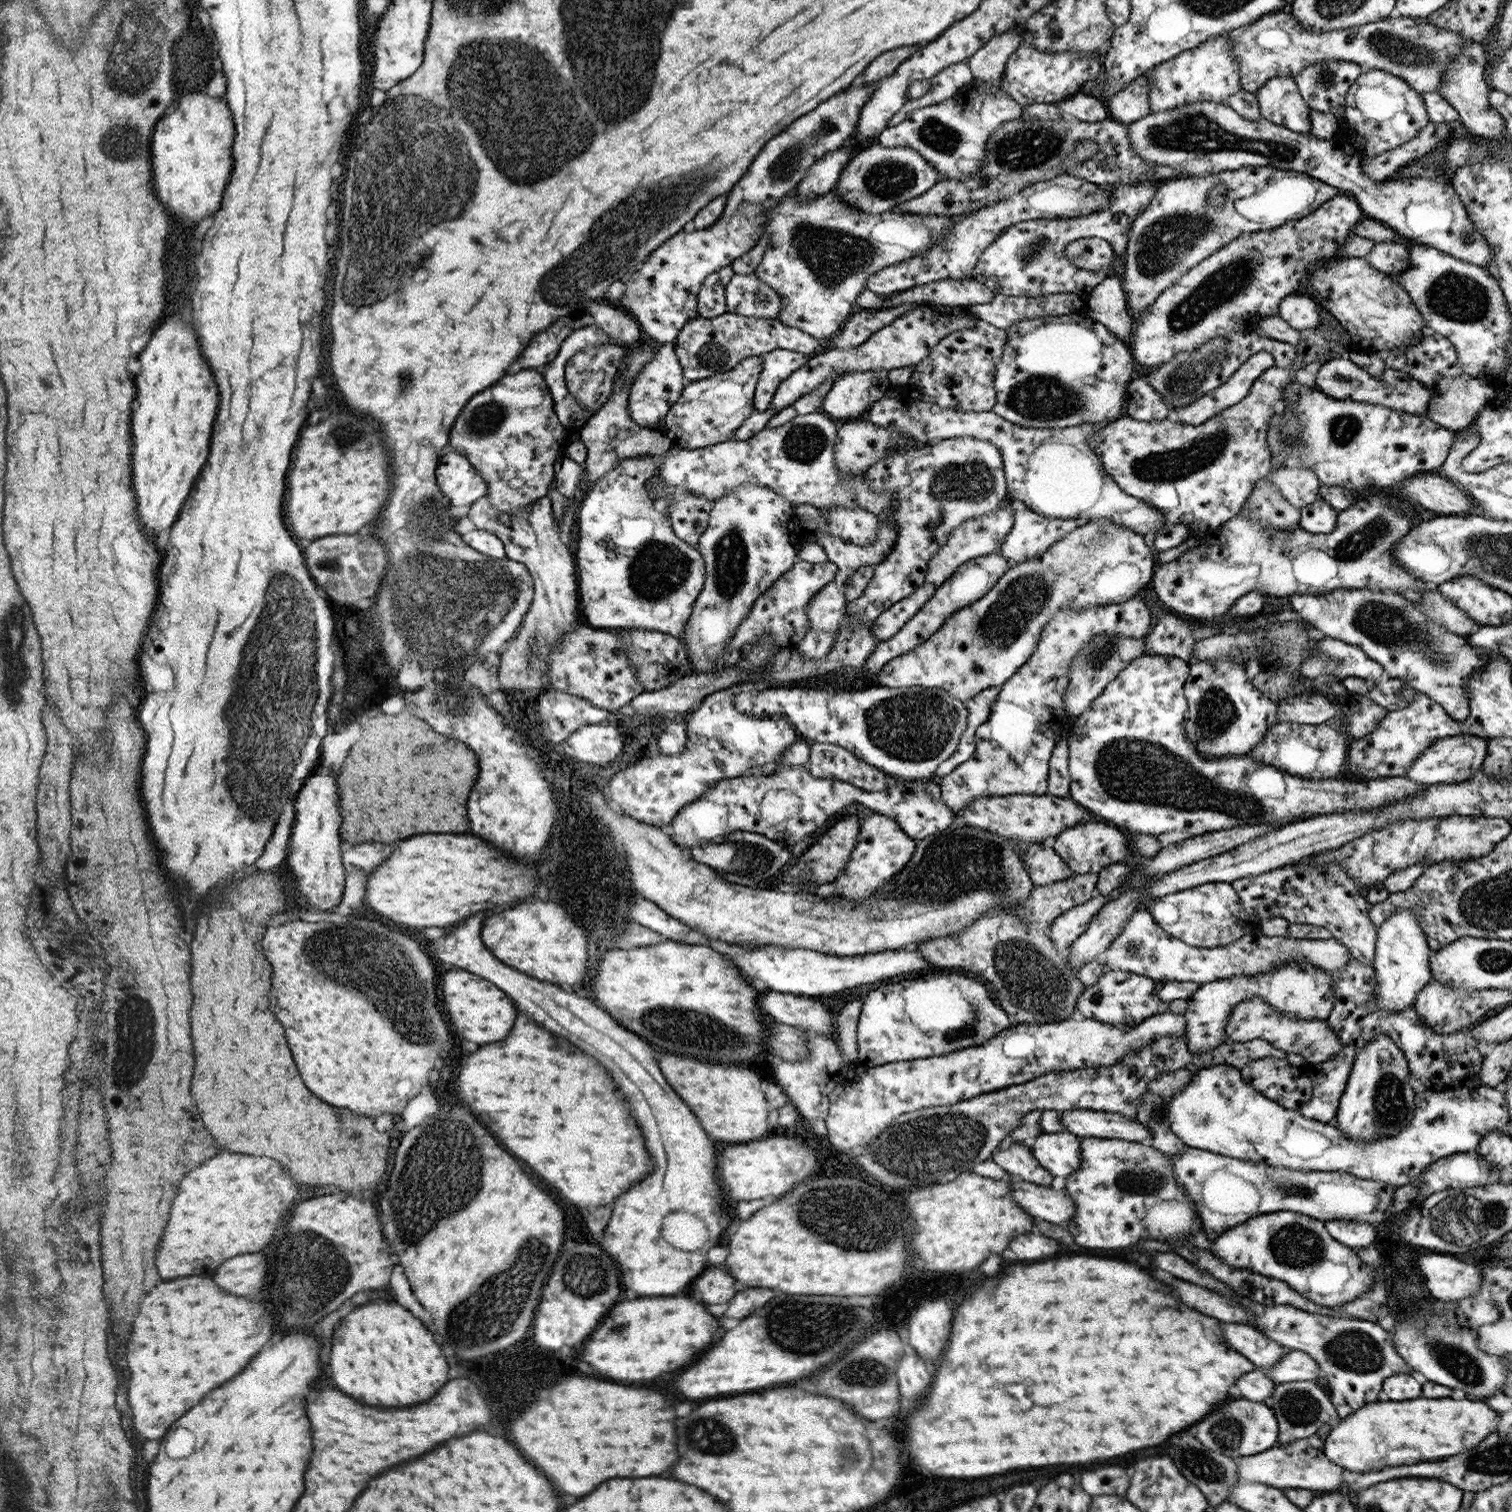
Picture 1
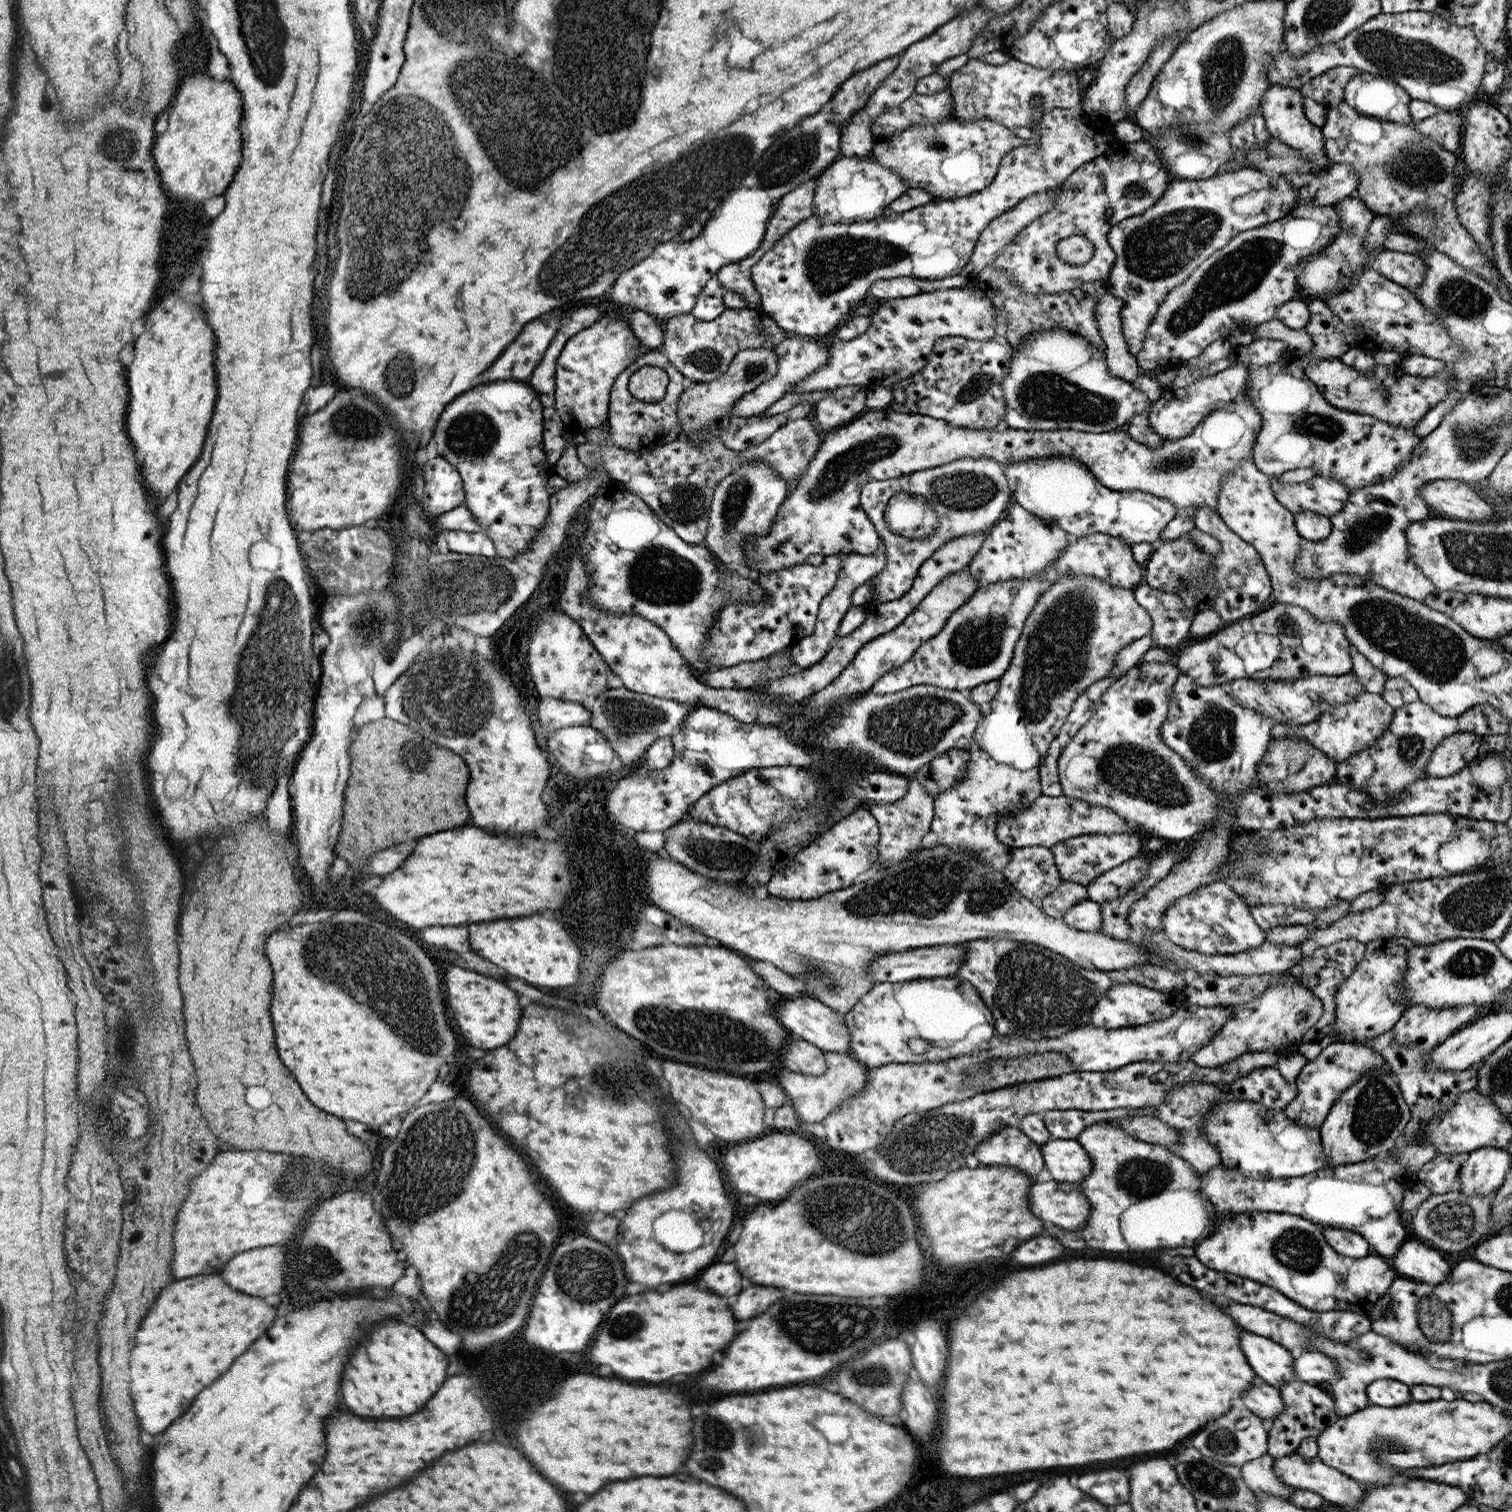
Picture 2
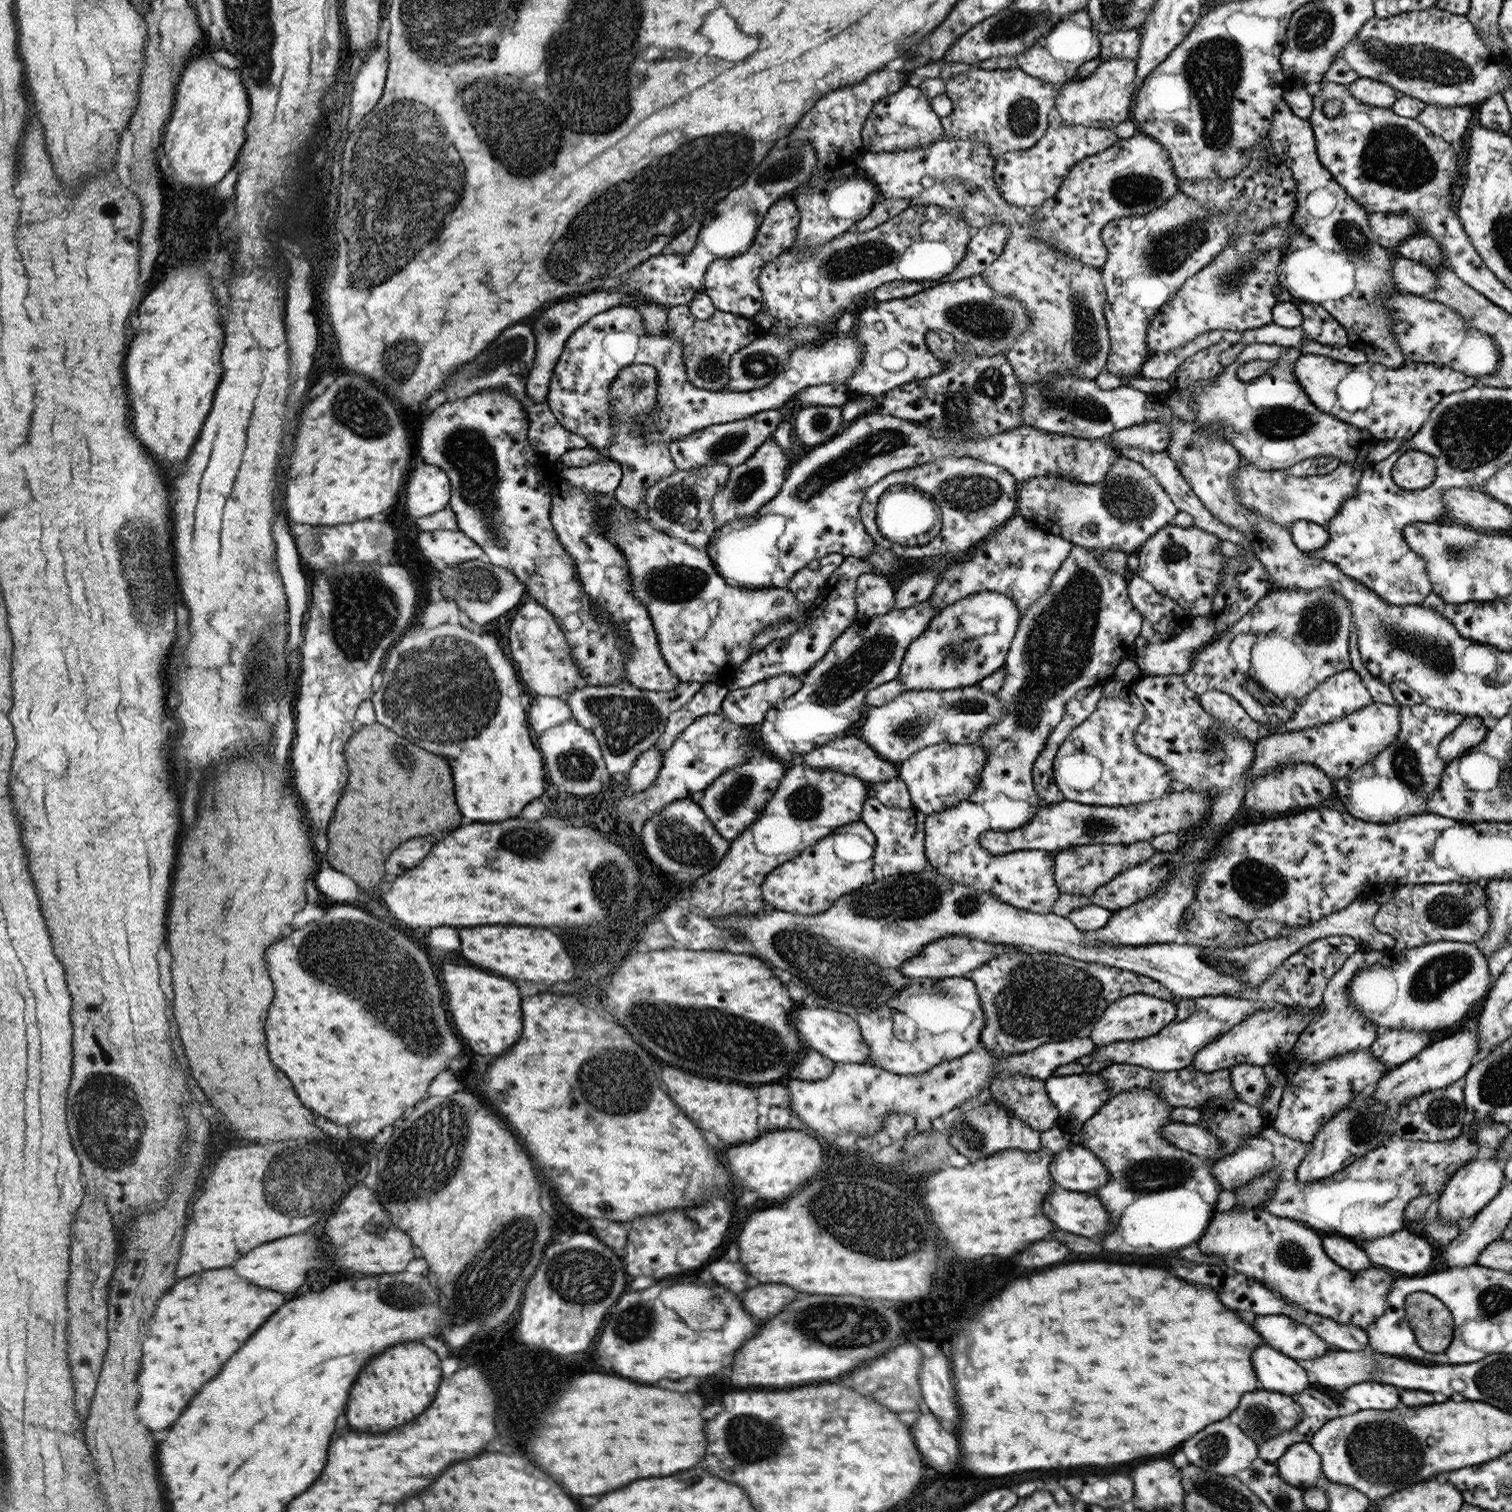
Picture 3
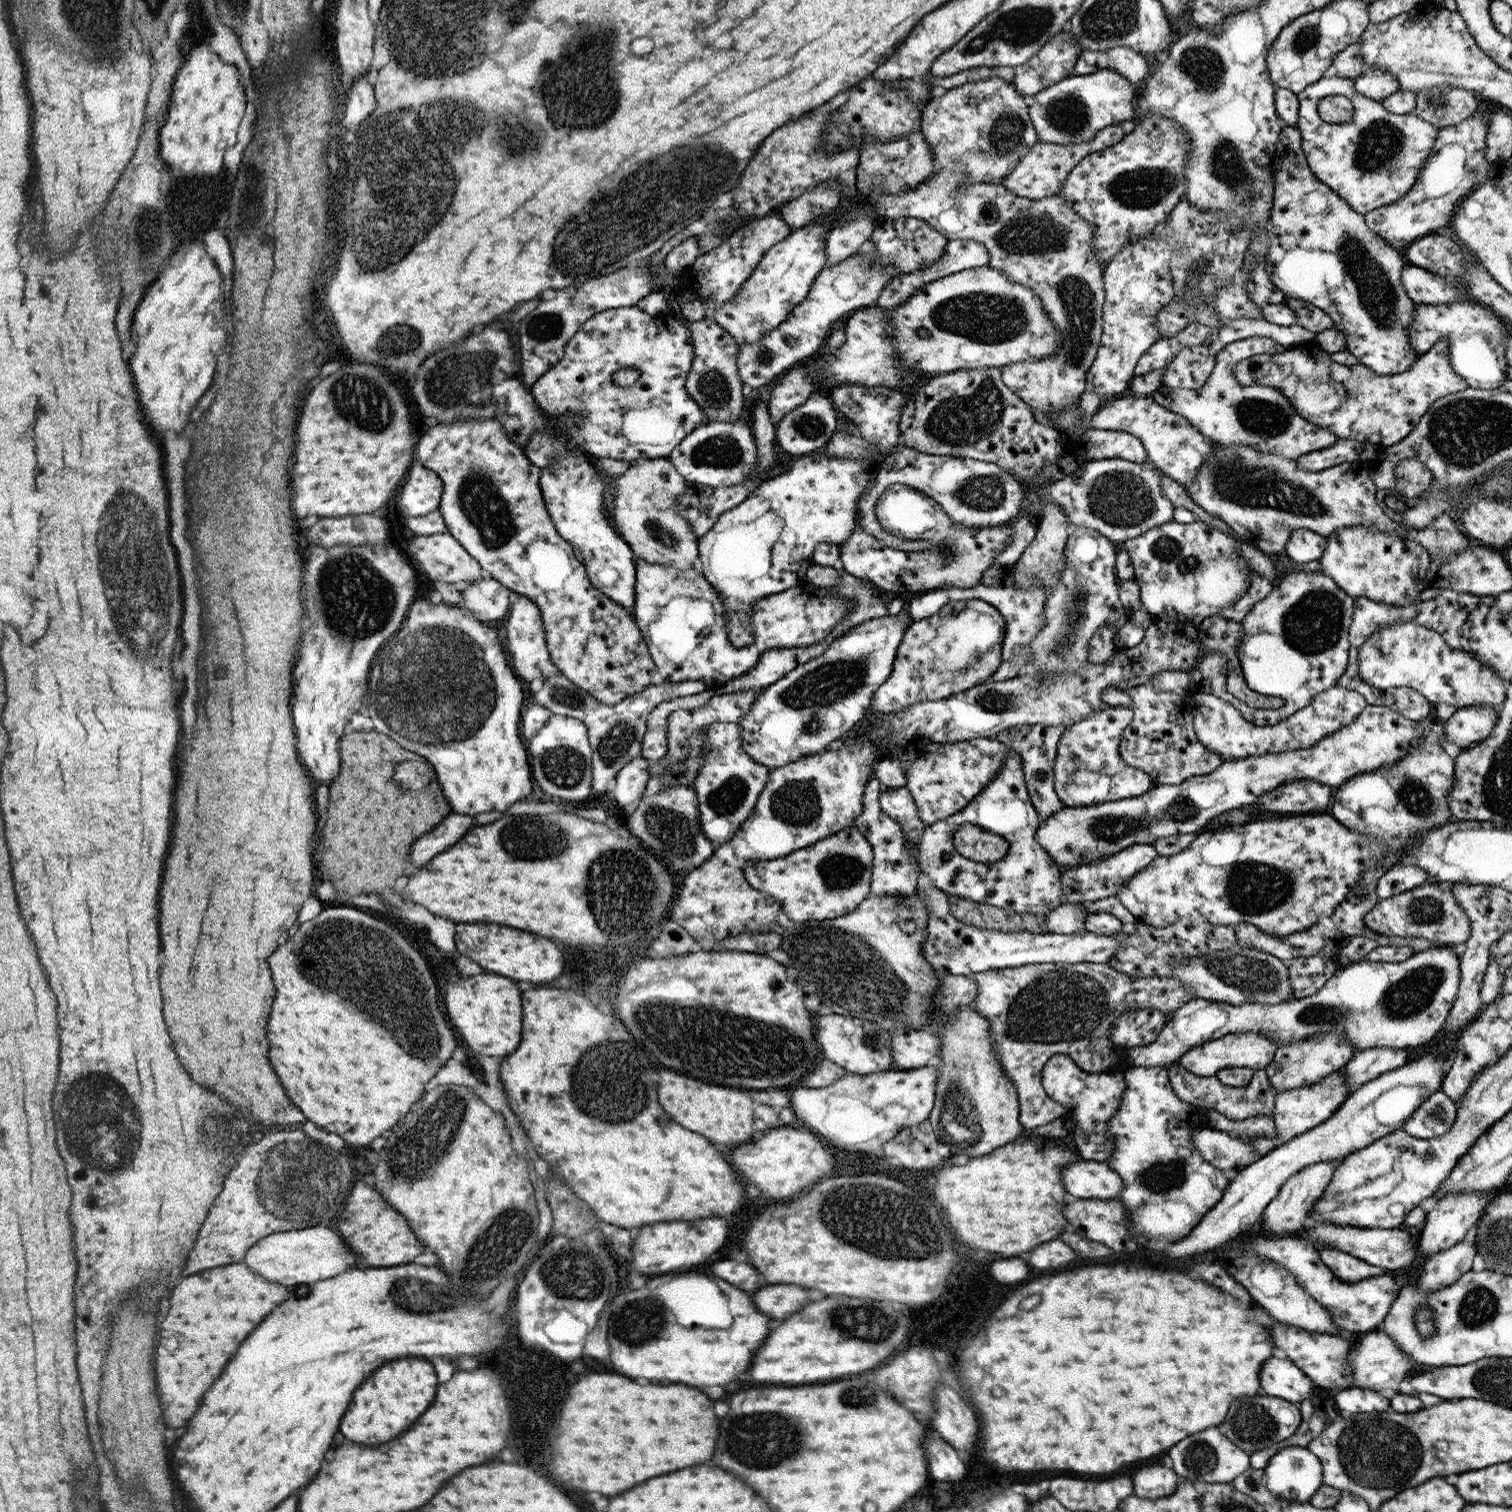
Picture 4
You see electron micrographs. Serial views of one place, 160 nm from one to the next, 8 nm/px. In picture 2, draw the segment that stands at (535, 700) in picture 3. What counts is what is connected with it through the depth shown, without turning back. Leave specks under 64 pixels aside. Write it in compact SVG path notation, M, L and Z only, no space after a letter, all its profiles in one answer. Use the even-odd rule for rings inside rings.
M541 697L538 705L540 726L549 734L559 728L590 724L590 711L576 701Z

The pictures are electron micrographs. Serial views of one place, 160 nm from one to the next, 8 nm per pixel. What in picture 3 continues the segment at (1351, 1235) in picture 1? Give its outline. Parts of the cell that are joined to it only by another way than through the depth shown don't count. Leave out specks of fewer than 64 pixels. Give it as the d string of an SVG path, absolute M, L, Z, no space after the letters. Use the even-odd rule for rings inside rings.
M1323 1234L1323 1249L1342 1268L1352 1272L1368 1270L1373 1264L1357 1240L1339 1234Z

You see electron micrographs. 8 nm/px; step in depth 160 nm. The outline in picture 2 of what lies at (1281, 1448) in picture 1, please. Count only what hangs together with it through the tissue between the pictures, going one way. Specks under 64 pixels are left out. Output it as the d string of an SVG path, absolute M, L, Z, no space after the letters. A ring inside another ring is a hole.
M1297 1452L1282 1458L1275 1458L1274 1474L1280 1478L1284 1484L1296 1489L1306 1489L1316 1492L1324 1498L1327 1504L1341 1507L1342 1509L1355 1509L1365 1497L1364 1488L1366 1486L1358 1484L1352 1478L1346 1477L1342 1472L1326 1466L1318 1456L1314 1458L1304 1458Z

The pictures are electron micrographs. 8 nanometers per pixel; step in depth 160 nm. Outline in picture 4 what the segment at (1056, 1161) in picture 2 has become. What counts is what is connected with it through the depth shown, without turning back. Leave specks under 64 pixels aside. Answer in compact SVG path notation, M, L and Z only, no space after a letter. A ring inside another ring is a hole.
M1081 1157L1062 1172L1064 1186L1076 1198L1117 1200L1123 1191L1123 1180L1108 1163Z

